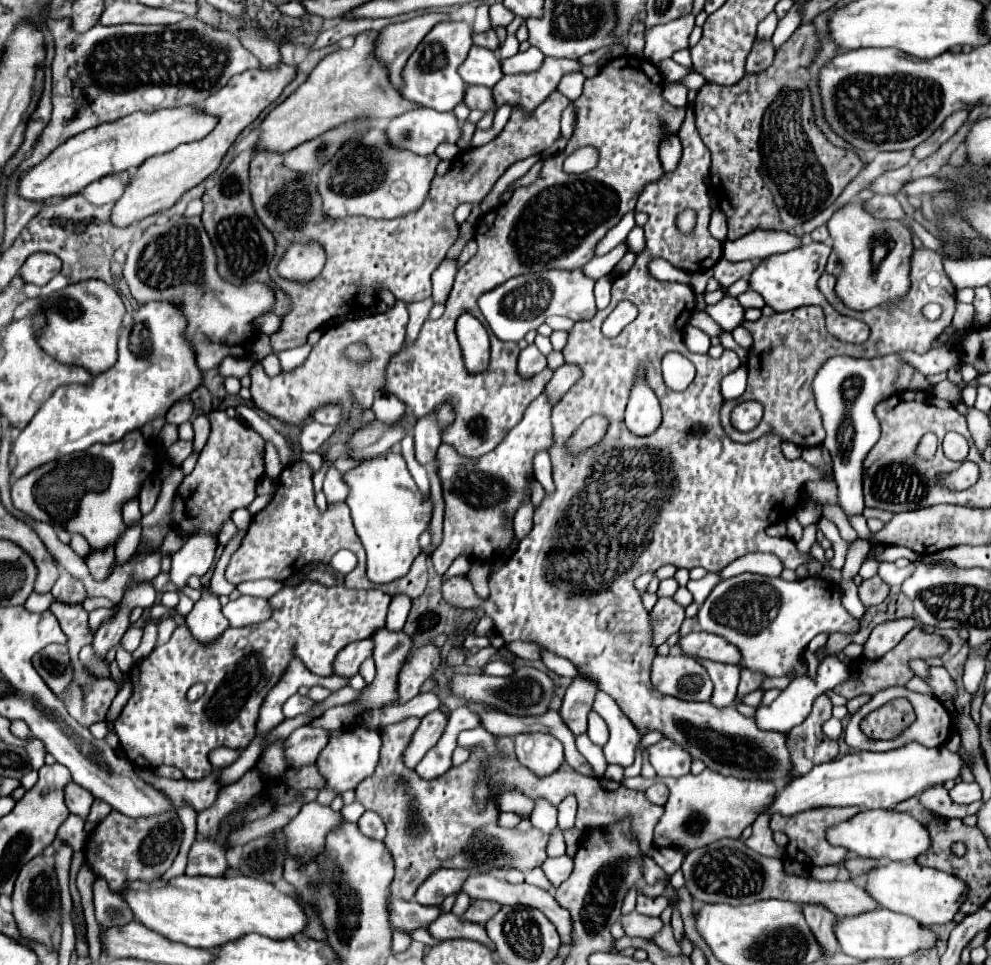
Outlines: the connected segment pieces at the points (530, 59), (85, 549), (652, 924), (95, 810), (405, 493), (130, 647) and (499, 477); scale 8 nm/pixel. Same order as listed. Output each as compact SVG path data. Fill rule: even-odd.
M530 46L526 52L518 52L516 56L508 58L508 60L502 60L502 72L504 74L520 74L520 72L534 72L538 70L538 66L542 64L544 60L544 54Z
M72 534L70 546L72 546L72 550L74 550L78 556L82 556L82 558L90 552L90 546L88 546L88 542L82 538L82 534Z
M630 912L622 916L622 926L626 930L626 936L652 938L662 928L662 920L658 916L644 916L638 912Z
M96 800L94 804L92 804L92 808L90 808L90 814L88 814L88 822L94 822L94 824L98 824L108 812L110 812L112 808L110 808L110 804L106 804L106 802L102 802L102 800Z
M386 452L368 458L356 468L344 472L342 480L350 488L346 504L352 512L354 528L366 548L368 578L374 584L388 584L404 578L418 556L418 536L426 530L432 518L432 502L422 500L404 456Z
M130 626L122 638L122 646L128 650L128 652L134 652L138 646L140 646L140 640L142 640L142 630L140 628L134 628Z
M540 394L526 408L522 420L506 434L506 438L488 454L480 458L466 458L456 452L454 446L442 444L436 456L436 470L444 488L444 536L440 546L432 554L432 562L436 572L442 576L452 560L464 550L472 550L476 554L488 550L490 556L472 556L472 558L492 558L500 554L506 544L512 540L512 520L504 520L504 516L512 518L516 508L520 506L524 492L530 492L528 476L532 476L532 458L538 450L548 450L552 444L550 430L550 404L544 394Z

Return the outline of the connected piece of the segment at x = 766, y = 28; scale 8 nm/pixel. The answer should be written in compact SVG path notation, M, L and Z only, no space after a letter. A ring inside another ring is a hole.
M772 12L772 14L768 14L768 16L758 24L756 38L758 38L758 40L770 40L770 36L772 36L772 34L774 34L774 30L776 30L776 24L778 24L776 14L774 14L774 12Z

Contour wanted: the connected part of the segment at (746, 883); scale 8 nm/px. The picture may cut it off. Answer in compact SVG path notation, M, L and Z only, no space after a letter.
M726 838L688 852L688 856L682 862L682 872L686 878L686 888L692 894L692 898L710 904L724 902L730 906L738 906L738 904L764 900L764 898L780 898L780 900L792 900L800 904L818 902L840 918L850 918L880 908L880 904L874 898L870 898L870 894L852 880L818 882L814 878L788 876L784 874L782 860L762 858L760 854L754 854L754 850L746 848L742 840Z

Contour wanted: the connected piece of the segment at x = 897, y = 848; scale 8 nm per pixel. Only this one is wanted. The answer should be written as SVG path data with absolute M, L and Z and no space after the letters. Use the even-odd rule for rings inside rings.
M866 810L850 818L848 822L842 822L842 826L828 830L828 842L834 846L848 848L850 852L866 858L878 858L878 860L916 860L920 854L924 854L930 848L930 832L924 824L914 820L906 812L898 810Z

